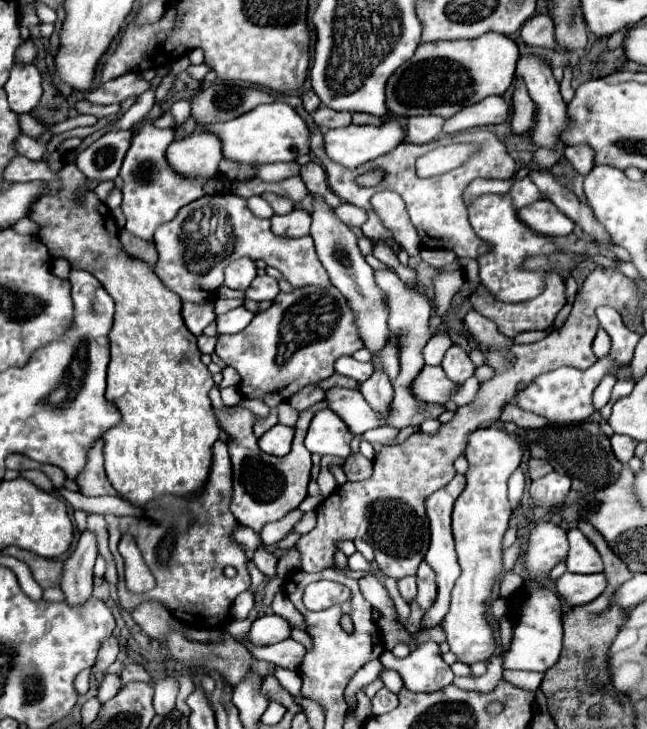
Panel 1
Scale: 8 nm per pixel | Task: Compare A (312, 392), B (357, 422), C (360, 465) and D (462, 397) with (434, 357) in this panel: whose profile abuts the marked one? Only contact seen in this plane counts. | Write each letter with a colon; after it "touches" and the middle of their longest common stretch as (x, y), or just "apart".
A: apart
B: apart
C: apart
D: apart

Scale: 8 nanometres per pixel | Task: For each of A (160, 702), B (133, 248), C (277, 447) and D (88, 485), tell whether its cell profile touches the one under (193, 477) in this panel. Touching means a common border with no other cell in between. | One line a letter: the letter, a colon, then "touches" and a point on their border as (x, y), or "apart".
A: apart
B: touches (131, 256)
C: apart
D: touches (104, 469)

